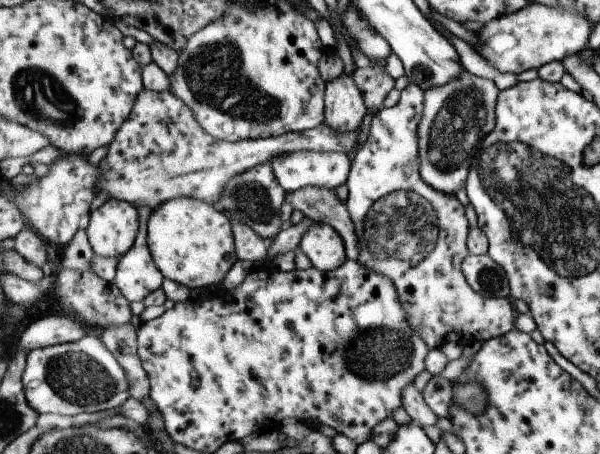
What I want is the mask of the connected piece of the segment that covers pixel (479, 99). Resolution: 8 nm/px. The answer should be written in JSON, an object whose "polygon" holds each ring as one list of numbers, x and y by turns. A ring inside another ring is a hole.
{"polygon":[[466,69,452,82,424,92,424,116,419,124,420,174,423,181,445,195,456,196,461,188,467,188,471,171,476,169,477,158,486,146,485,140,496,128,496,107,501,88,495,81,485,79]]}

